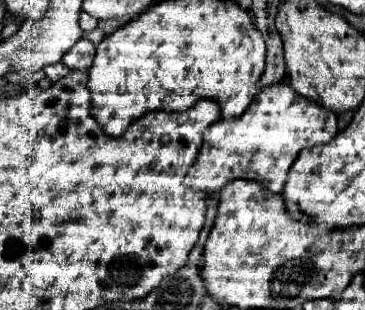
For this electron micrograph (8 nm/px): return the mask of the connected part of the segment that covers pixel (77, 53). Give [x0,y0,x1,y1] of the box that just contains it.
[63,39,95,69]

